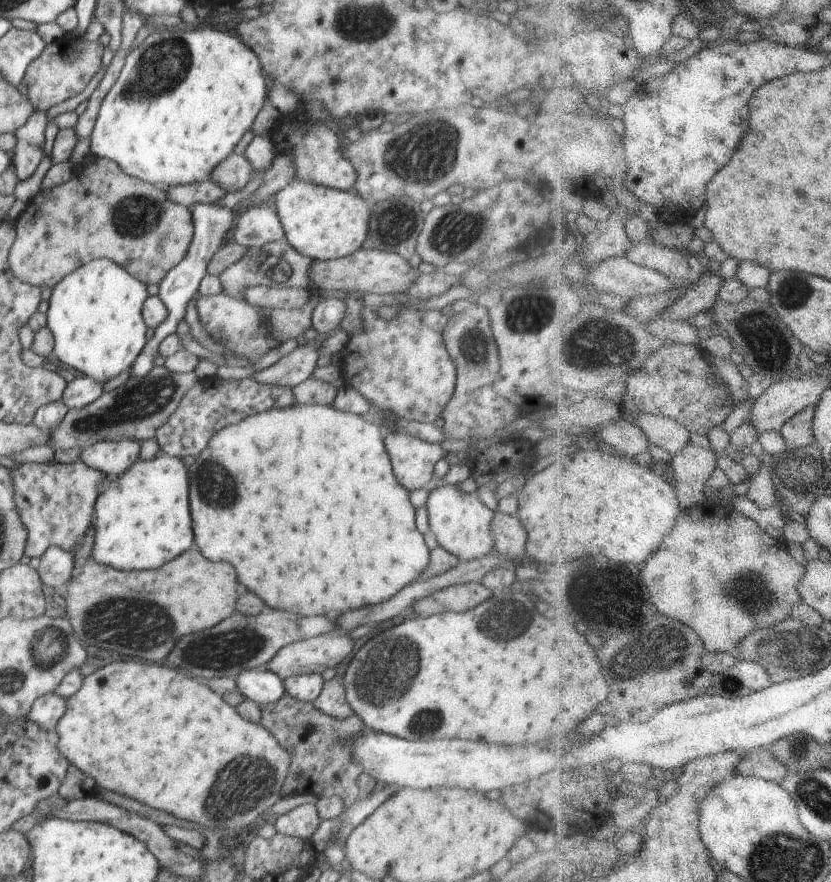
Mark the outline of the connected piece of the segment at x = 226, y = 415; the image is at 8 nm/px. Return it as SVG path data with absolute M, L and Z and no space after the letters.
M216 377L200 379L194 388L190 388L180 400L176 412L156 430L155 438L160 449L169 456L188 458L198 456L208 446L210 438L230 426L240 422L242 418L270 410L270 408L286 408L294 404L295 397L291 388L286 386L270 386L258 384L251 378L218 380Z

